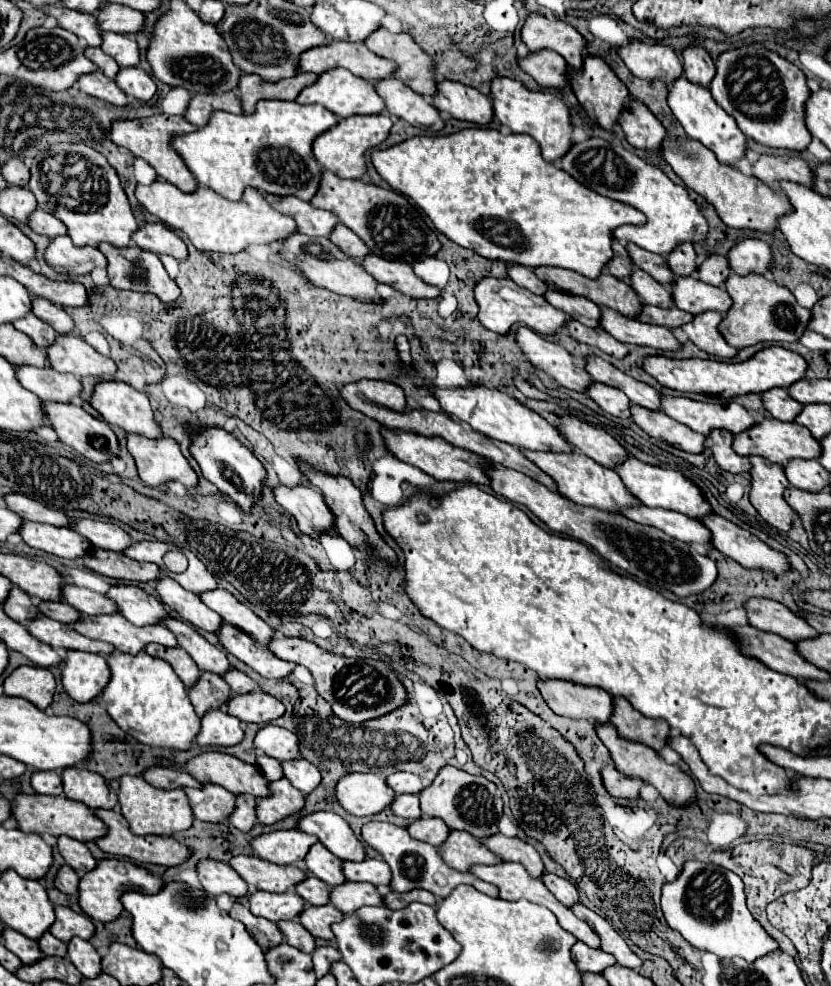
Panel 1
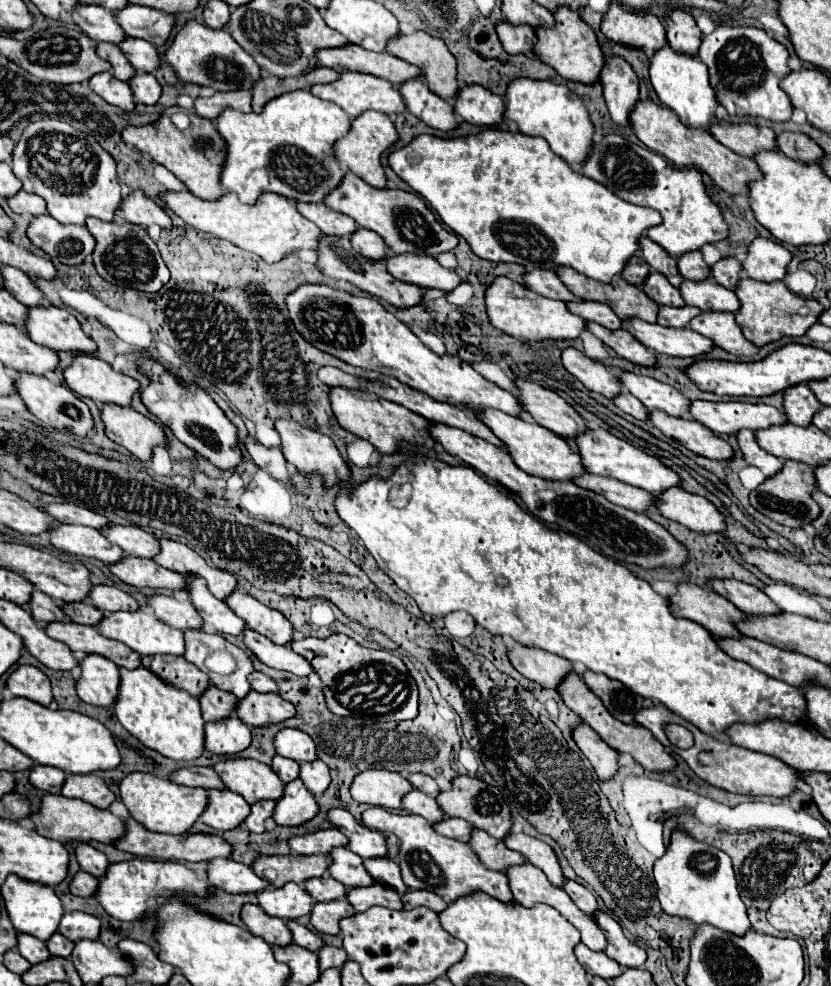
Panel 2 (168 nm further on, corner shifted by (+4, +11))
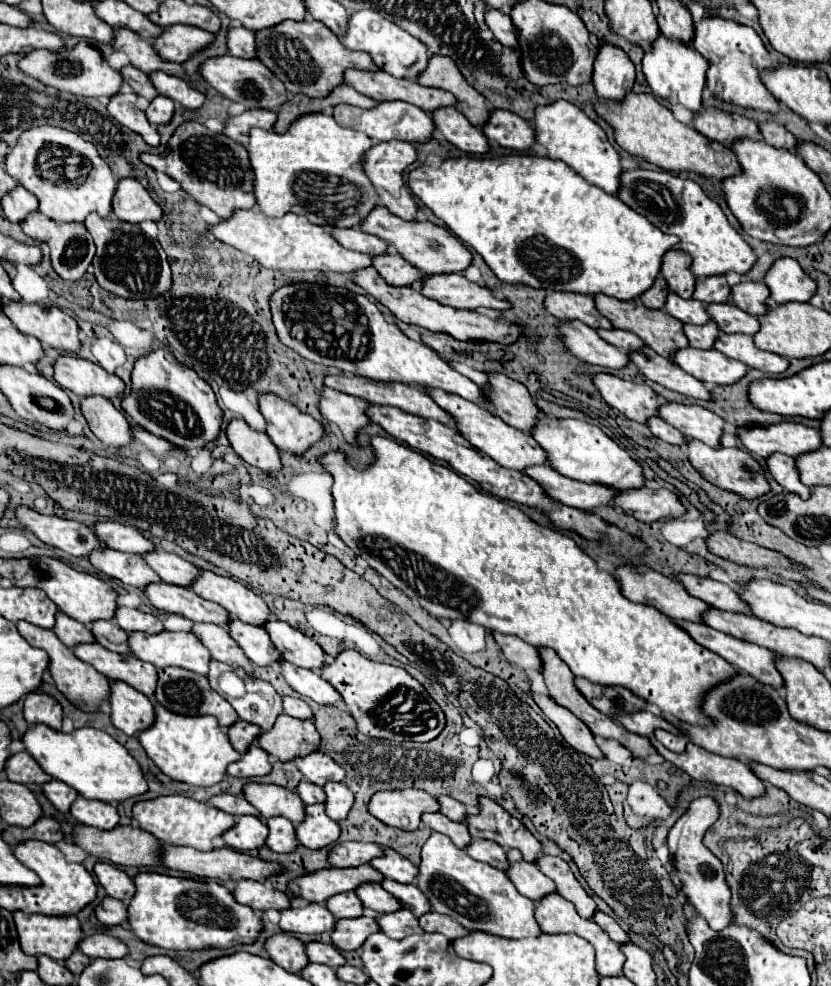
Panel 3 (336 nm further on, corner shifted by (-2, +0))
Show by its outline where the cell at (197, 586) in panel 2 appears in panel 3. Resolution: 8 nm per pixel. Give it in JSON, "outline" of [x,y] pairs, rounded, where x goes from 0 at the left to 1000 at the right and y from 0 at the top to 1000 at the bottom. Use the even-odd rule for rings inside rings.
{"outline":[[[283,628],[283,632],[278,632],[276,640],[278,640],[278,646],[292,656],[295,664],[307,674],[326,676],[326,674],[341,670],[336,658],[326,652],[324,642],[316,636],[302,636],[302,634],[288,632],[288,628]]]}

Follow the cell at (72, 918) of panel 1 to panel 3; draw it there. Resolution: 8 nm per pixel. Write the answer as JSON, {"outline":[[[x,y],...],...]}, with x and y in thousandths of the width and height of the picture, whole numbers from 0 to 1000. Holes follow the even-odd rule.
{"outline":[[[114,946],[95,956],[95,965],[110,973],[148,973],[155,969],[153,958],[129,946]]]}

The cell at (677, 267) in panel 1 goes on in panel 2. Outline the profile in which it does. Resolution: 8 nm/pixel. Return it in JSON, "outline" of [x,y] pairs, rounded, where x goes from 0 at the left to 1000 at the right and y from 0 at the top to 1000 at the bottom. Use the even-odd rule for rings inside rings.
{"outline":[[[841,254],[824,256],[822,260],[817,260],[815,262],[815,272],[817,272],[819,280],[829,282],[829,284],[848,284],[853,280],[853,270],[848,268]]]}

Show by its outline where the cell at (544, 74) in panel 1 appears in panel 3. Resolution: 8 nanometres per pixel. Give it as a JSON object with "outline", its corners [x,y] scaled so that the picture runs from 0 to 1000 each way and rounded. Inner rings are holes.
{"outline":[[[586,9],[584,11],[584,23],[586,27],[593,31],[596,40],[608,46],[608,48],[615,48],[620,50],[622,48],[622,31],[615,23],[615,17],[608,13],[608,11],[600,11],[600,9]]]}

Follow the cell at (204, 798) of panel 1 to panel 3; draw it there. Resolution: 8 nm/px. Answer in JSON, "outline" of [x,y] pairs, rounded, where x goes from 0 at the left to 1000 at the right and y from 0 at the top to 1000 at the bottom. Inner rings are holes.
{"outline":[[[292,827],[283,829],[283,839],[268,847],[268,853],[285,863],[304,863],[314,861],[319,857],[319,851],[324,847],[324,841],[319,835],[312,835],[312,831]]]}

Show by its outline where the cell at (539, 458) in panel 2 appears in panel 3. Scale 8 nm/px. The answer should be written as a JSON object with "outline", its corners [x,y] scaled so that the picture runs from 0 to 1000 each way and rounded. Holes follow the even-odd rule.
{"outline":[[[511,392],[511,399],[533,417],[538,417],[545,423],[548,433],[550,433],[550,437],[557,445],[562,445],[576,457],[586,459],[600,472],[605,472],[610,476],[620,476],[620,478],[629,478],[637,472],[656,472],[653,455],[644,449],[644,445],[639,445],[639,441],[634,441],[632,437],[625,437],[620,433],[613,433],[610,429],[605,429],[605,425],[591,421],[591,417],[586,417],[584,413],[579,413],[574,409],[567,409],[567,407],[552,403],[552,401],[543,401],[538,397],[528,397],[528,395],[521,395],[521,392]]]}

